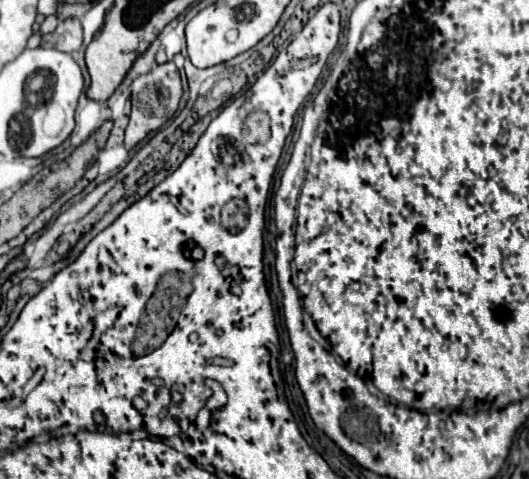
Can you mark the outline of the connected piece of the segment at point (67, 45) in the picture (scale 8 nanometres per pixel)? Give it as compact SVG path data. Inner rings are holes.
M64 19L56 27L56 31L42 35L44 47L54 47L60 51L78 51L82 45L82 25L78 19Z

